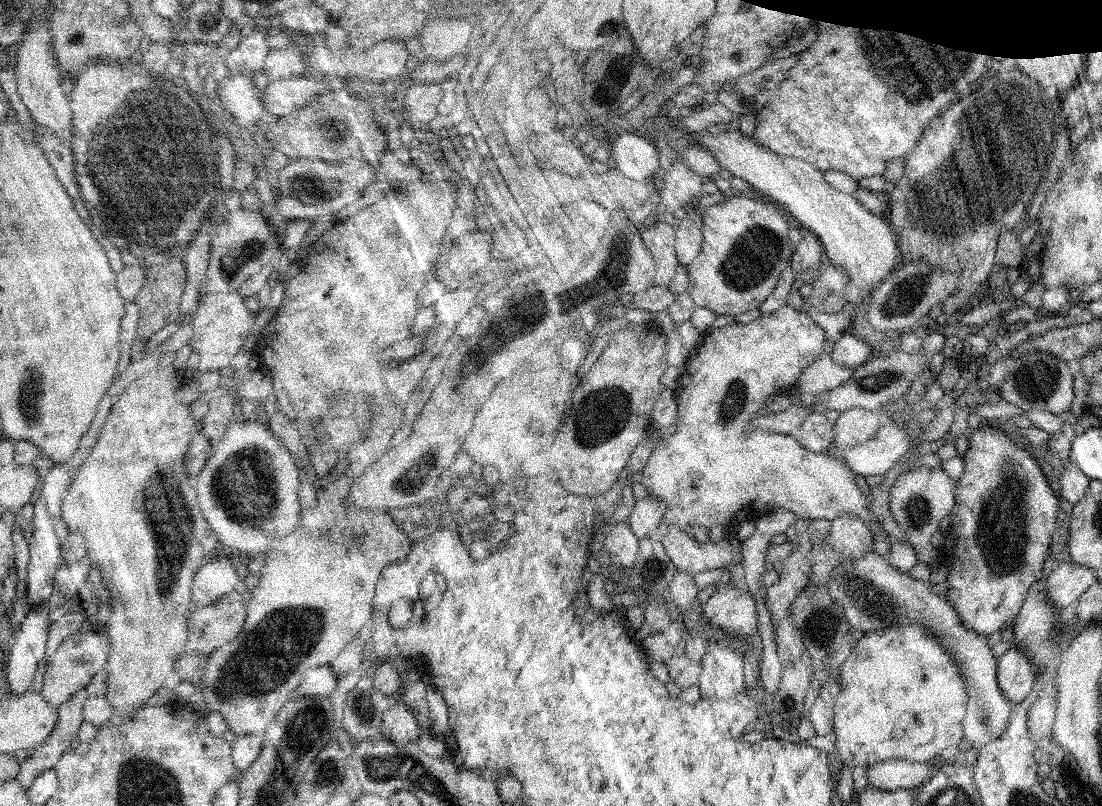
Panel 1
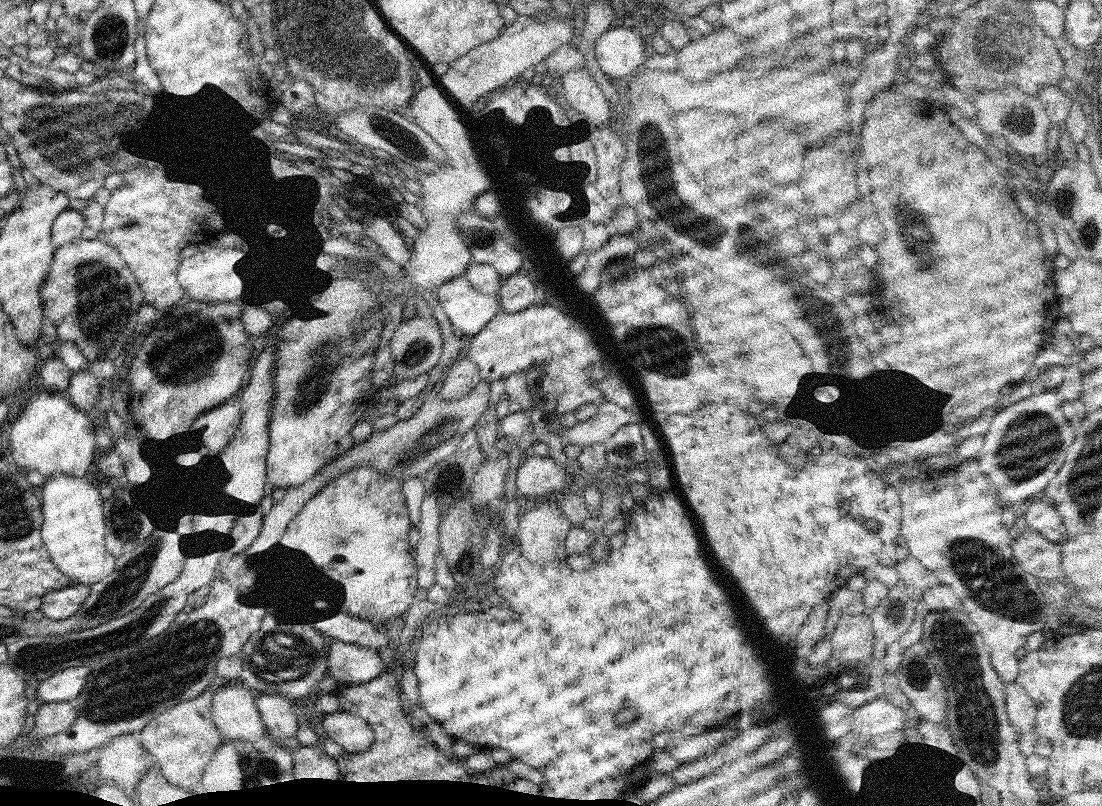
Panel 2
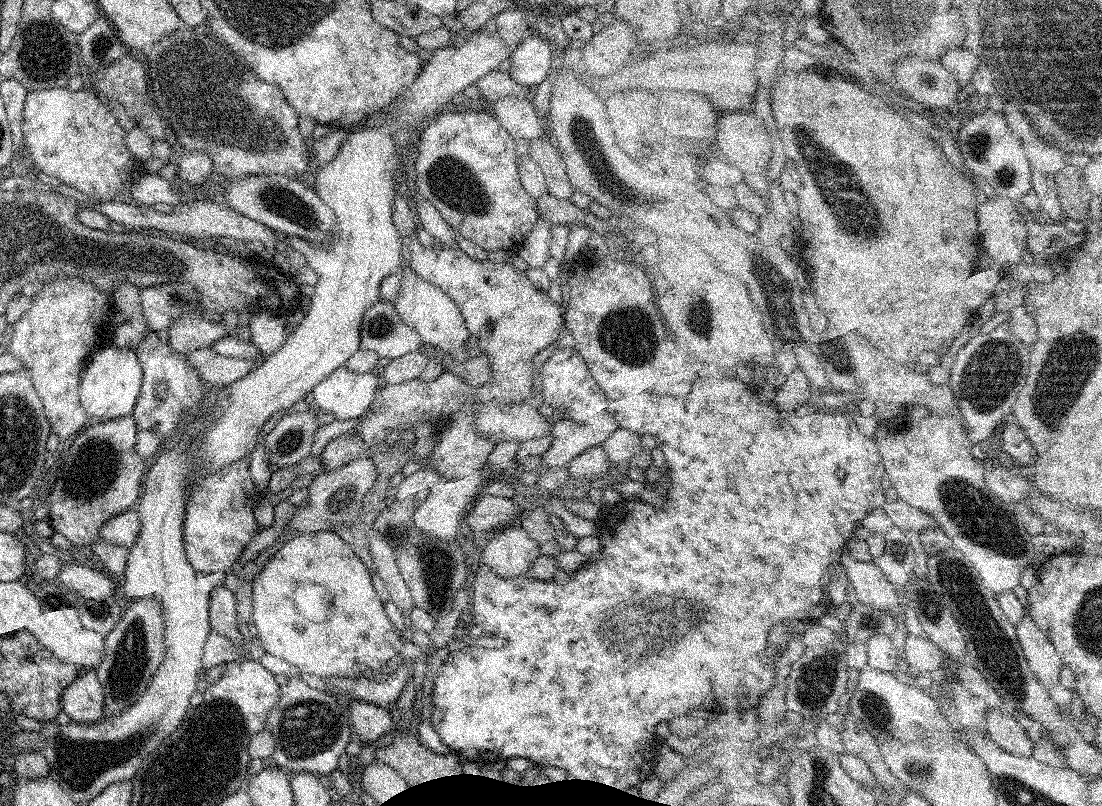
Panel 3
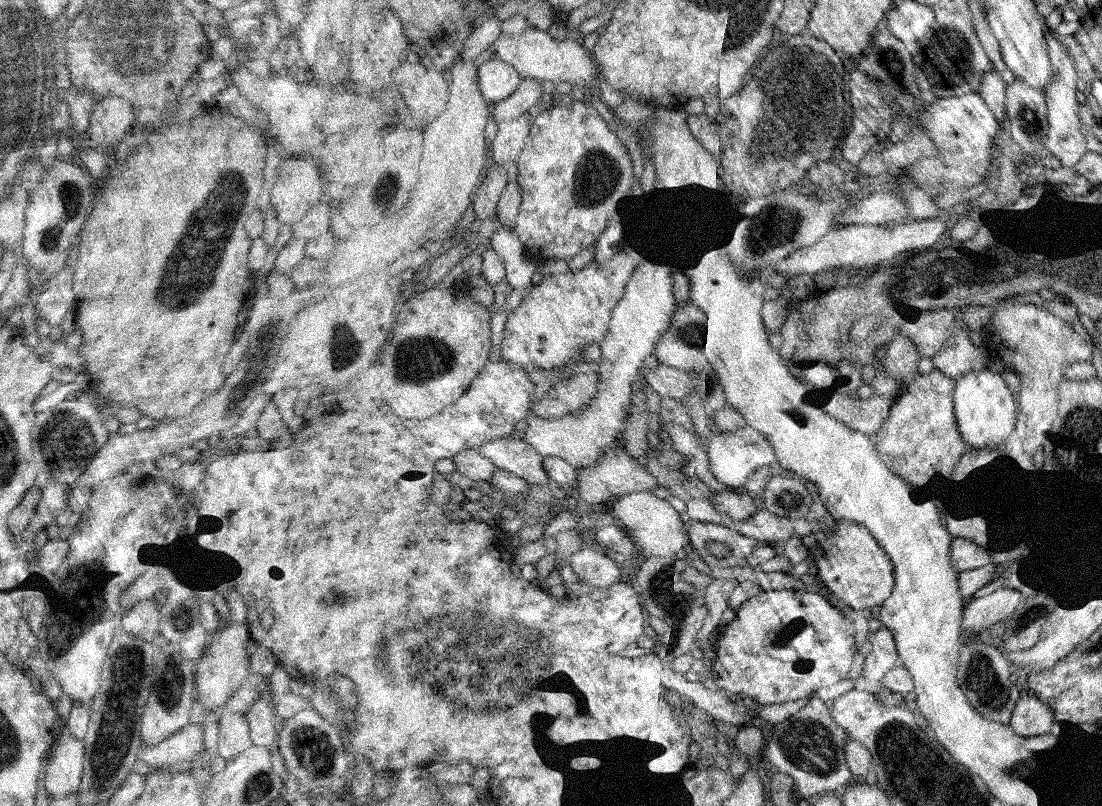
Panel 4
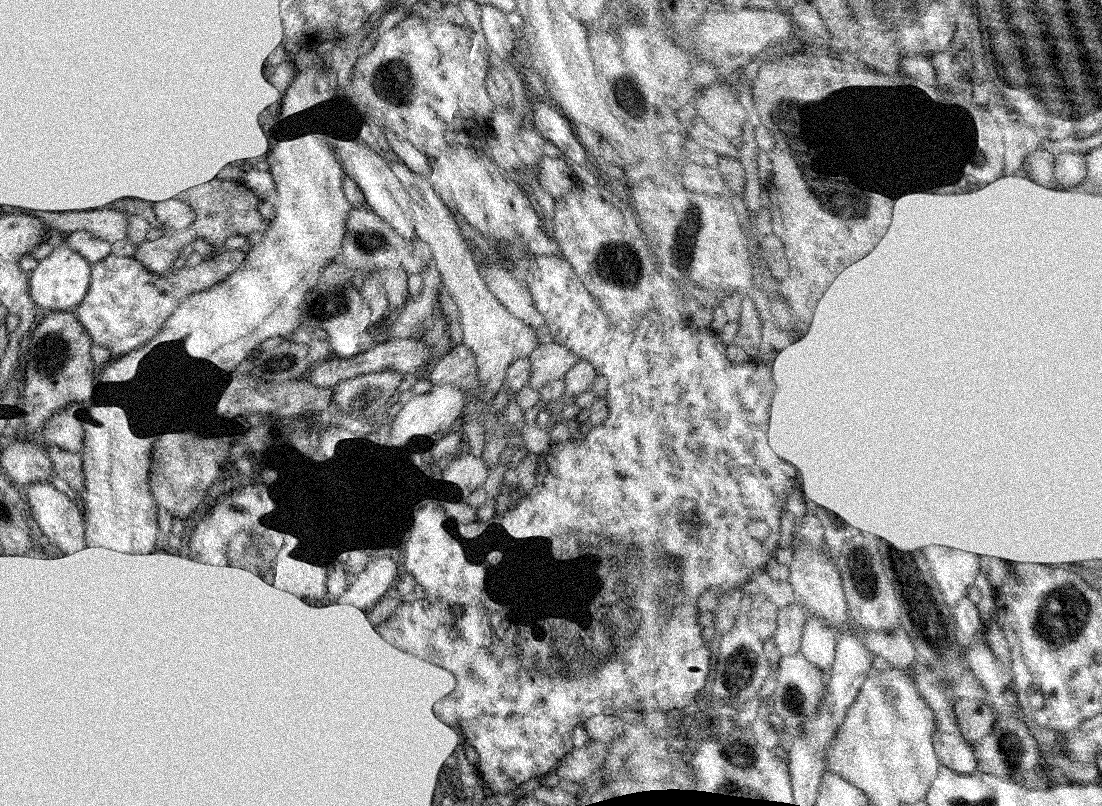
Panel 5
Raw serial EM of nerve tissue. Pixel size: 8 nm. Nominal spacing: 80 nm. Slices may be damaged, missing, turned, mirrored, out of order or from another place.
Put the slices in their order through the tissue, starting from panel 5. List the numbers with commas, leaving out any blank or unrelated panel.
5, 4, 3, 2, 1

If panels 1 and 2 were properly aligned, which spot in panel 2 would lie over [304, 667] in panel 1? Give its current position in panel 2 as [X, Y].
[958, 585]

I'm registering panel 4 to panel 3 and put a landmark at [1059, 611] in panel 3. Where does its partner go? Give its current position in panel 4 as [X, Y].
[32, 726]

